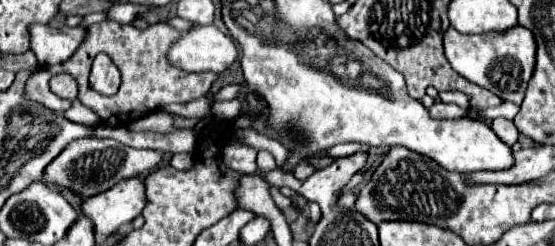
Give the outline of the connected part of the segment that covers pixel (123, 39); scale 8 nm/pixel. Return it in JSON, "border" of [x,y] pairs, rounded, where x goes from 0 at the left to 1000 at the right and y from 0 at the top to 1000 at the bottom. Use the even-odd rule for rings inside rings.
{"border":[[[186,85],[186,93],[164,102],[157,118],[157,150],[150,159],[150,175],[142,183],[142,199],[135,199],[135,215],[121,248],[95,264],[95,272],[70,272],[49,321],[45,394],[49,394],[49,411],[63,411],[95,451],[124,443],[128,411],[103,394],[88,354],[88,321],[95,305],[124,297],[142,337],[139,402],[157,443],[164,443],[171,467],[178,467],[182,492],[204,484],[211,508],[232,508],[243,484],[250,484],[265,459],[276,459],[279,443],[286,443],[294,427],[337,419],[355,394],[366,394],[377,370],[380,337],[391,321],[391,305],[387,297],[337,297],[337,289],[326,289],[326,280],[305,264],[297,240],[308,175],[323,142],[326,142],[323,126],[315,126],[305,102],[290,102],[290,93],[268,102],[258,126],[243,118],[240,102],[222,102],[222,93],[207,93],[207,85]],[[175,215],[193,215],[204,240],[204,256],[211,264],[211,280],[218,289],[218,354],[214,354],[211,386],[204,386],[204,394],[186,394],[160,354],[160,289],[164,289],[164,256]]]}

